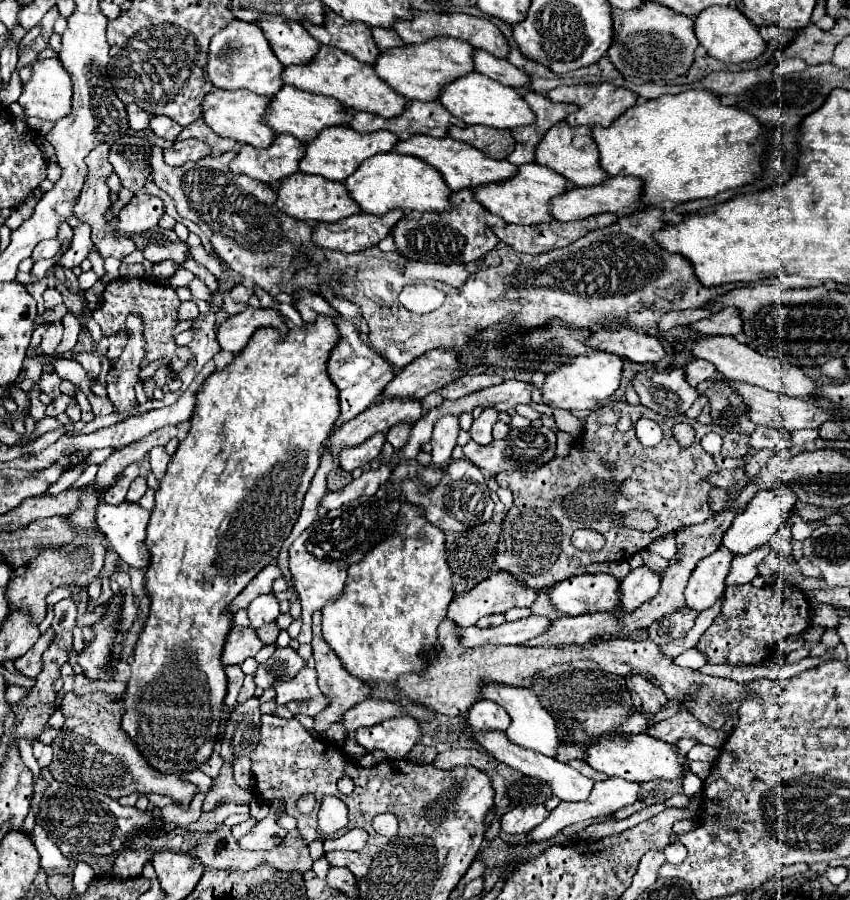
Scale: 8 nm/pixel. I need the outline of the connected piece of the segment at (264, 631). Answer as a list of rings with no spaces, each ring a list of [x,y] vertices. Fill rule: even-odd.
[[[269,623],[269,625],[263,625],[257,633],[259,633],[259,639],[261,639],[263,645],[271,645],[271,643],[277,639],[279,629],[277,629],[275,623]]]

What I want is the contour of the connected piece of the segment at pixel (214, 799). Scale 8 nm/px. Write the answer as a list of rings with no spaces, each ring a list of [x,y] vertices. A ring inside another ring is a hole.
[[[227,761],[221,767],[221,773],[217,779],[213,779],[211,789],[207,791],[207,797],[203,801],[203,811],[211,811],[221,803],[227,801],[235,801],[235,803],[249,803],[251,799],[251,791],[241,789],[239,785],[235,785],[233,781],[233,765],[227,765]]]

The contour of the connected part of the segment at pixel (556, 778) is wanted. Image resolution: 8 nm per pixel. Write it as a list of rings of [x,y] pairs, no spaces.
[[[463,721],[461,725],[461,731],[467,733],[475,743],[479,743],[481,749],[485,749],[489,755],[493,755],[497,761],[505,763],[507,767],[511,769],[517,769],[525,775],[533,775],[533,777],[539,777],[541,781],[547,781],[553,789],[553,795],[557,795],[559,799],[563,801],[579,801],[579,799],[585,799],[589,797],[589,791],[593,787],[593,781],[583,777],[579,771],[575,771],[573,767],[569,767],[567,763],[559,763],[555,761],[553,757],[545,757],[543,753],[537,753],[537,751],[531,751],[531,749],[525,749],[521,745],[513,745],[507,737],[505,731],[485,731],[485,733],[473,733],[473,729],[469,729],[469,723]]]

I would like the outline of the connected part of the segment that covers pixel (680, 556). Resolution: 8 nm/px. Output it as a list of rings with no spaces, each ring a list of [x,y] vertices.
[[[723,509],[719,513],[713,513],[705,523],[699,523],[699,525],[693,525],[693,527],[685,527],[685,529],[679,529],[677,531],[677,553],[675,557],[669,561],[669,567],[665,569],[663,573],[663,579],[661,579],[661,589],[659,593],[645,601],[639,609],[635,609],[633,613],[621,613],[617,611],[617,619],[621,621],[621,629],[625,629],[625,633],[631,633],[633,629],[647,629],[653,621],[661,619],[663,615],[669,615],[681,607],[685,607],[685,597],[683,597],[683,589],[689,581],[689,575],[693,573],[695,565],[699,559],[707,557],[713,553],[713,549],[717,549],[721,545],[721,537],[725,535],[725,531],[731,527],[733,519],[739,515],[739,509]]]

